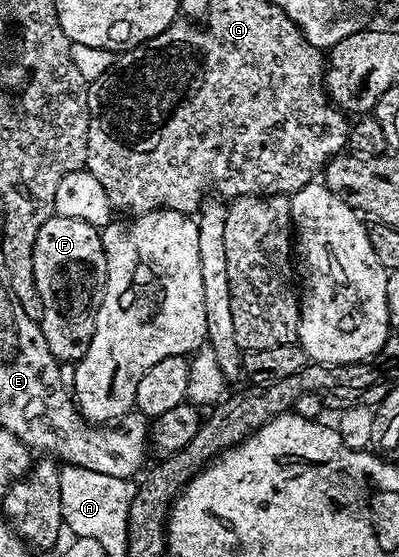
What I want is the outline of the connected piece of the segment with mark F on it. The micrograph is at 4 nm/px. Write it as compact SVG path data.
M56 214L42 228L38 228L38 240L34 240L34 280L38 296L42 296L44 315L38 319L40 330L46 336L50 352L61 363L75 364L86 352L94 336L94 324L98 308L102 304L104 289L108 283L108 261L101 231L82 220Z

